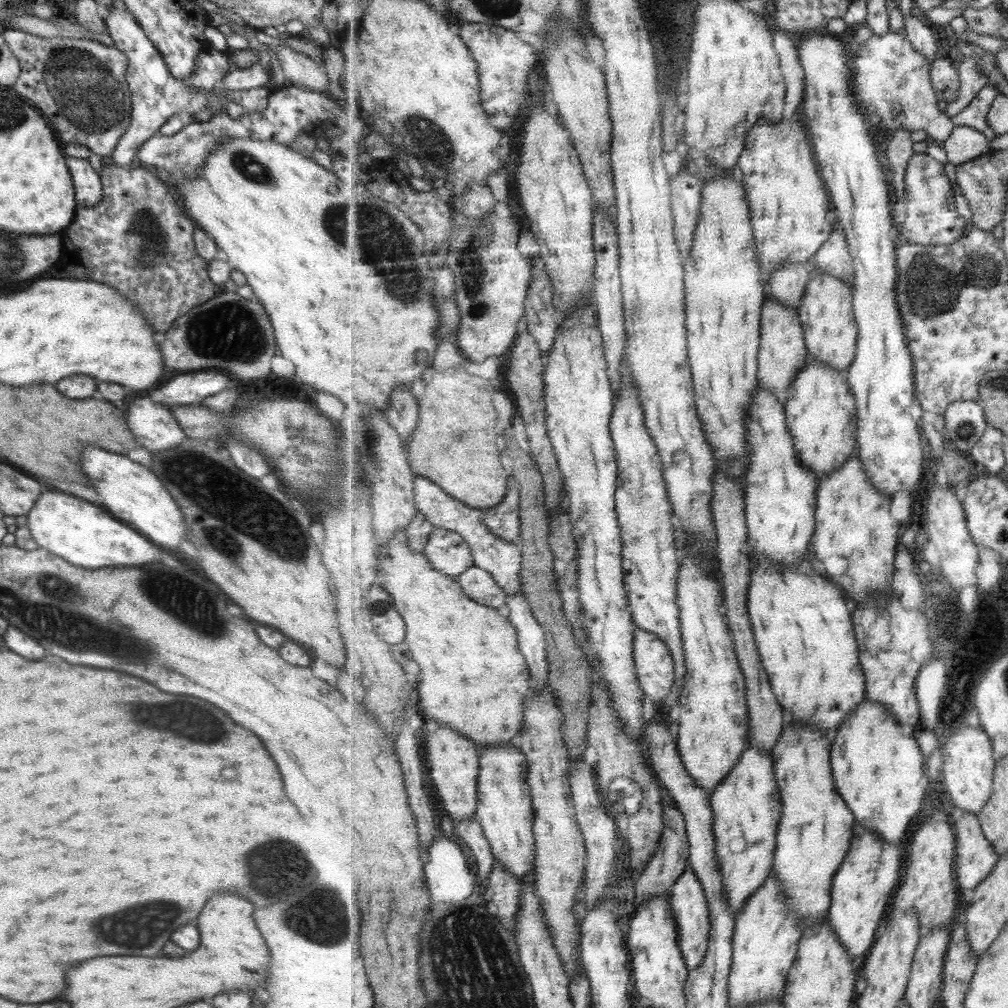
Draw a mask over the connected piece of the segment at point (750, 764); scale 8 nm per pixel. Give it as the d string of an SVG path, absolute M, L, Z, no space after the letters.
M749 738L749 746L745 750L745 754L741 756L741 762L732 770L728 778L711 793L714 812L713 834L717 839L716 851L720 862L720 871L723 875L726 897L737 916L739 911L744 910L745 903L749 898L752 898L752 894L759 891L774 872L778 843L777 832L779 831L783 804L781 804L780 786L776 781L776 770L772 756L751 746L751 738Z

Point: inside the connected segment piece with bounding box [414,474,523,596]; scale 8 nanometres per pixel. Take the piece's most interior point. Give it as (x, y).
(503, 559)

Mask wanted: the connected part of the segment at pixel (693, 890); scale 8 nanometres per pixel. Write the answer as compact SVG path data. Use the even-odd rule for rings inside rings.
M688 866L684 874L680 876L669 897L676 916L680 947L684 953L685 962L688 964L688 970L701 968L700 964L704 962L705 955L708 954L709 939L712 934L712 911L709 908L704 885L701 884L700 877L691 866Z

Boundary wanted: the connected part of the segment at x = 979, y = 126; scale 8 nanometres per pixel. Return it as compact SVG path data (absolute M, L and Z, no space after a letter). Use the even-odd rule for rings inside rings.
M987 85L985 88L979 90L979 94L969 102L969 106L955 114L951 118L954 126L965 125L967 127L975 128L982 134L985 134L989 141L997 135L987 123L987 114L991 108L994 99L999 95L992 85Z

